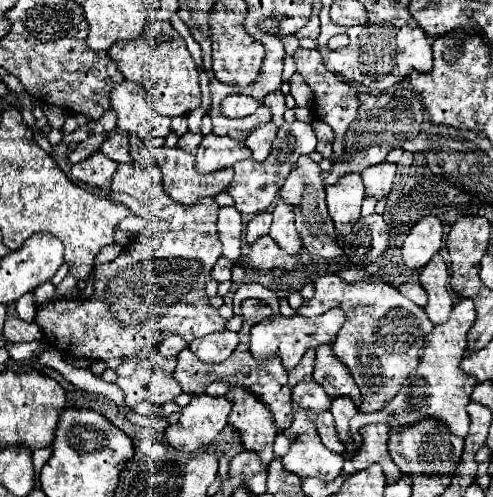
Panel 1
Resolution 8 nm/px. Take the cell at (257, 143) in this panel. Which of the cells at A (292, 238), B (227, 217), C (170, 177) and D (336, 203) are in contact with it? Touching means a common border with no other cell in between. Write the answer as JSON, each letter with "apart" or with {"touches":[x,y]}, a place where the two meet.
{"A":"apart","B":"apart","C":"apart","D":"apart"}

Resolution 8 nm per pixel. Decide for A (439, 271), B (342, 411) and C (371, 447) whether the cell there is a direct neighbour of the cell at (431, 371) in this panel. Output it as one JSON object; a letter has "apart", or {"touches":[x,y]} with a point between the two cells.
{"A":{"touches":[449,315]},"B":{"touches":[349,422]},"C":{"touches":[375,422]}}

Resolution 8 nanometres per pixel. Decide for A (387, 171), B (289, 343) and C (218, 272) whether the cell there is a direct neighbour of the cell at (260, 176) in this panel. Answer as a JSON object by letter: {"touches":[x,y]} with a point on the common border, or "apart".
{"A":"apart","B":"apart","C":"apart"}

